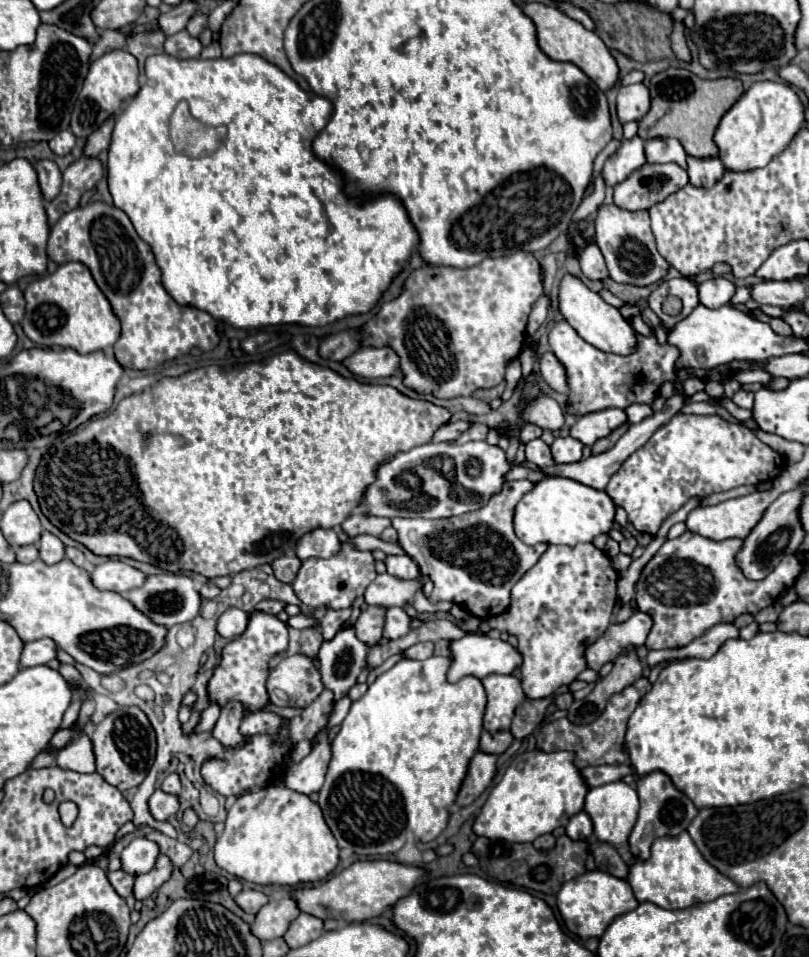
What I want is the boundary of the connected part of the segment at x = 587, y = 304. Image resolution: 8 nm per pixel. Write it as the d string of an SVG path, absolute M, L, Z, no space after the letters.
M564 276L560 284L560 312L568 320L568 324L592 346L602 352L612 352L618 356L628 356L638 348L638 334L630 322L624 320L618 308L604 302L596 292L588 290L578 278Z

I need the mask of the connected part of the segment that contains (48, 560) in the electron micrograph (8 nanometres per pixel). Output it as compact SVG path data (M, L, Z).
M42 532L38 548L40 548L40 560L44 560L44 564L56 564L66 558L64 544L50 532Z

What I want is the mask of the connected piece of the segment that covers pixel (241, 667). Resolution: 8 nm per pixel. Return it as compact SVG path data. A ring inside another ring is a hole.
M254 612L244 634L230 640L222 648L220 662L214 668L212 678L208 680L210 702L216 702L220 708L224 708L228 702L240 702L244 708L244 716L264 710L270 704L266 692L266 680L272 672L270 664L276 656L286 652L286 648L288 648L288 626L272 614Z

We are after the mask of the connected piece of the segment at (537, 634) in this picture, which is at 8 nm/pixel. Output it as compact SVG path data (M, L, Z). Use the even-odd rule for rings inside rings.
M576 544L572 548L550 546L540 560L516 582L512 588L510 606L504 610L504 614L486 620L490 628L516 636L518 650L522 652L522 688L528 698L550 696L554 690L568 686L582 670L586 670L582 644L594 642L606 632L616 604L616 586L618 572L604 550L596 548L594 544Z

